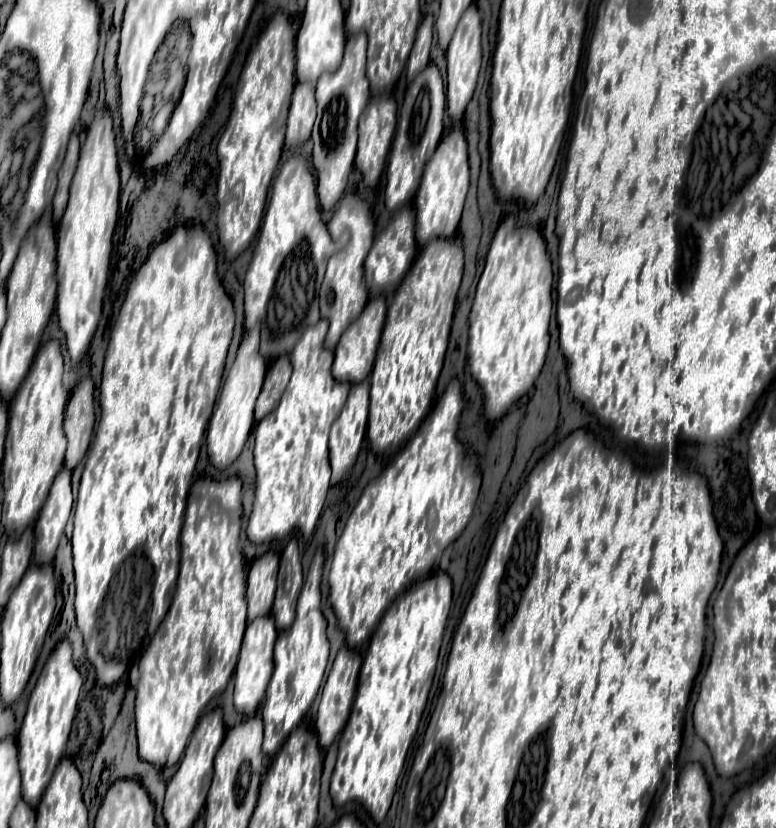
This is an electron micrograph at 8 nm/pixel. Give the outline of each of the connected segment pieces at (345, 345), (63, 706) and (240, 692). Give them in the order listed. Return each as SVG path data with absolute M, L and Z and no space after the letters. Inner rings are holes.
M376 295L376 299L370 299L366 303L364 311L360 313L360 317L354 319L352 327L348 327L348 331L344 331L344 335L340 337L340 343L334 349L334 365L332 365L332 375L336 381L358 383L370 375L374 357L376 357L376 349L378 349L378 341L380 341L380 333L384 327L386 305L388 305L388 301L384 295L382 297Z
M62 639L48 661L42 667L42 673L32 689L28 699L26 715L18 733L18 749L20 749L20 773L22 773L22 799L36 807L58 761L64 757L66 741L72 729L72 721L76 715L78 695L82 689L82 675L72 663L72 645L68 639ZM50 771L50 775L48 775Z
M260 617L248 623L244 639L242 639L242 647L240 647L240 657L236 663L236 671L234 671L234 707L242 713L242 715L254 715L258 705L264 699L264 691L266 685L272 677L272 649L274 649L274 641L276 641L276 625L272 623L272 617Z

